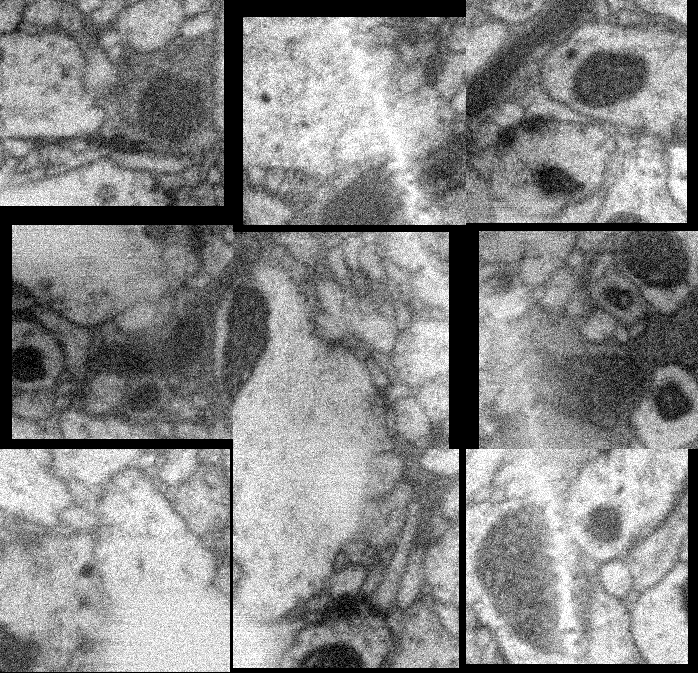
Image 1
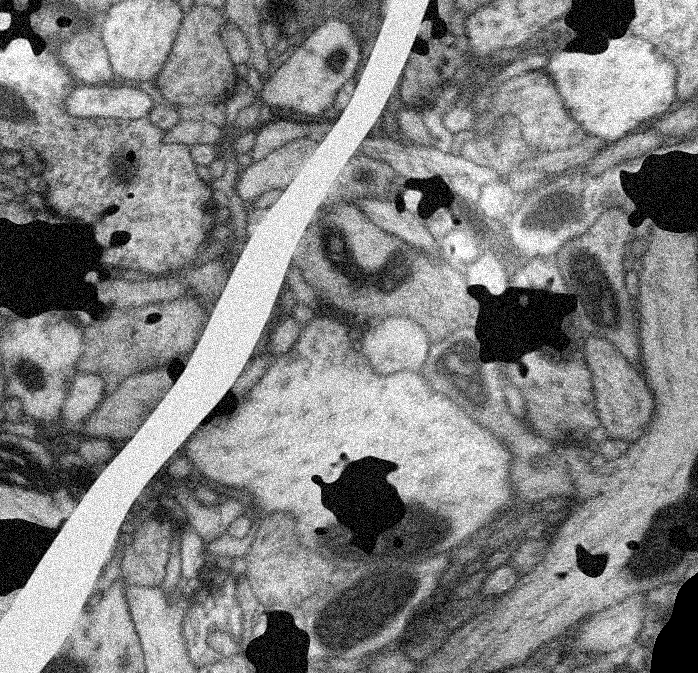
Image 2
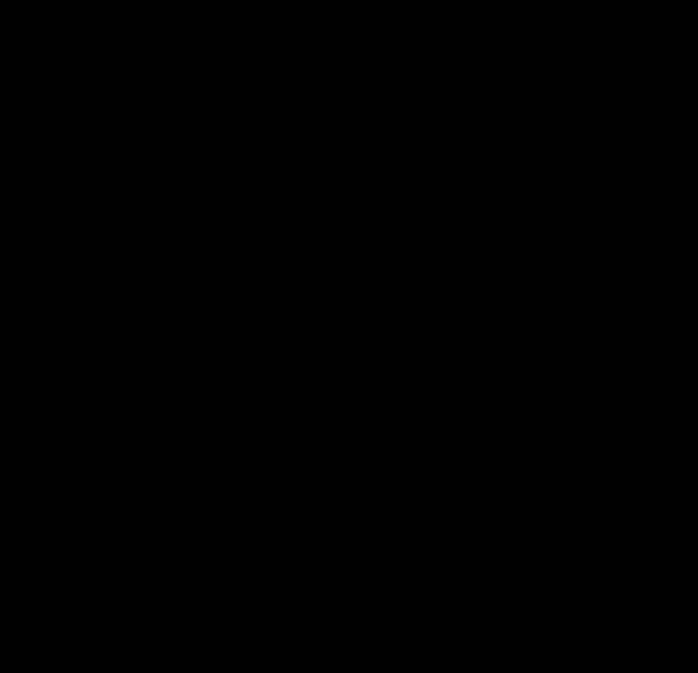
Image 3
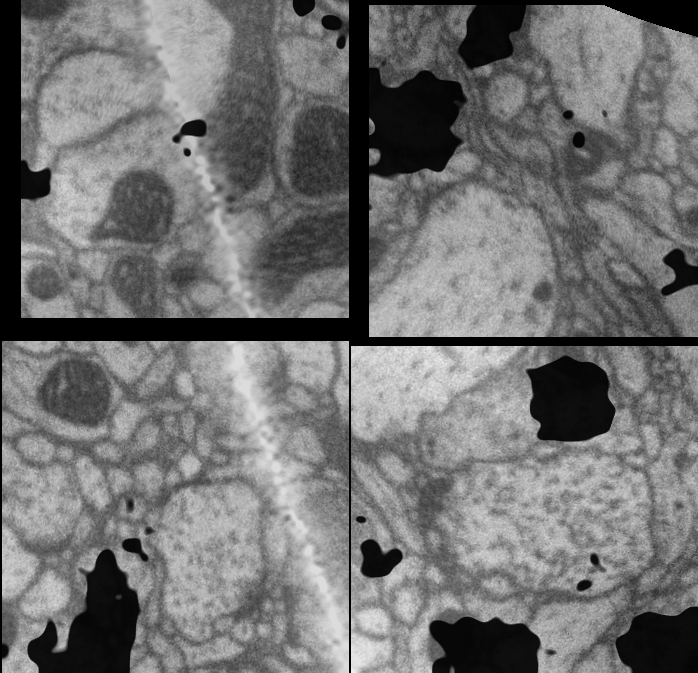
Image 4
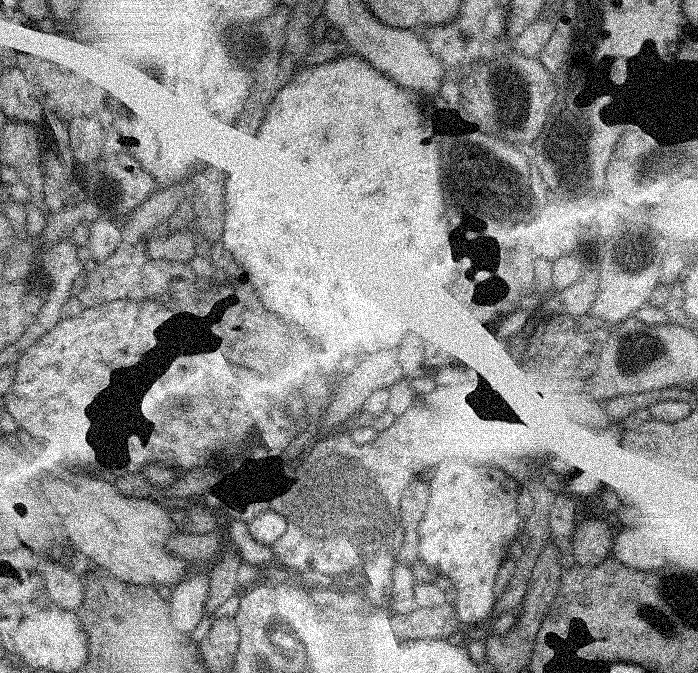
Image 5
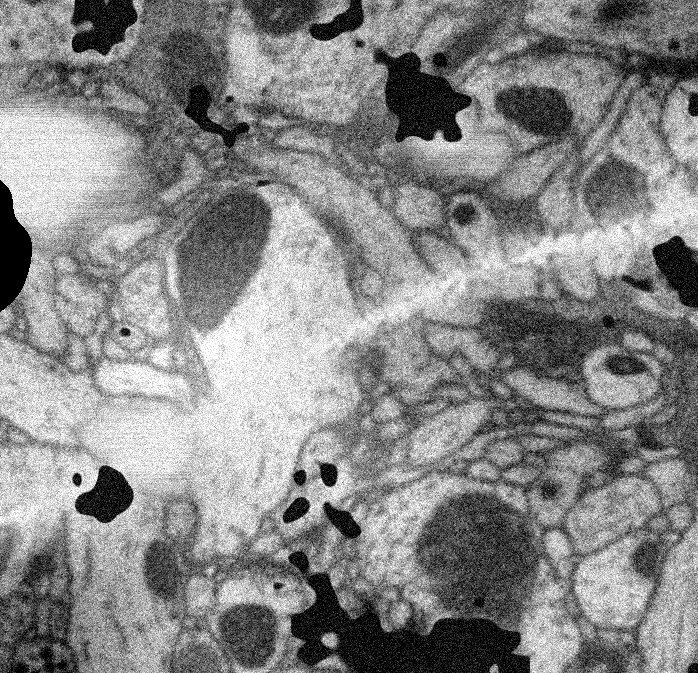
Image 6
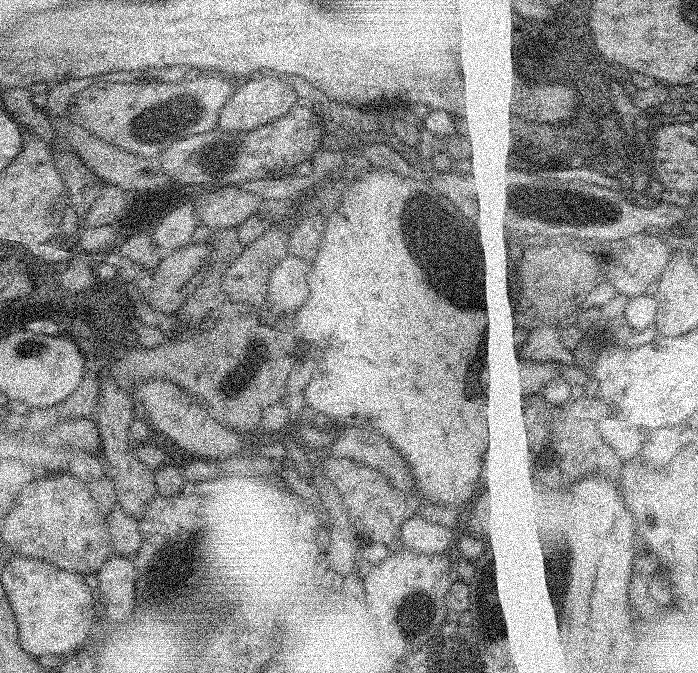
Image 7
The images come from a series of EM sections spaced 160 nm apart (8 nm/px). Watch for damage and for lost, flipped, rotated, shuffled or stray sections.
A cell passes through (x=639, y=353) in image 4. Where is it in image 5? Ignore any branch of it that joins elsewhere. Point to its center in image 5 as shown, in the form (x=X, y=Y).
(x=103, y=237)

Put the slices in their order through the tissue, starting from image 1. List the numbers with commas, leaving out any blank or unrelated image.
1, 6, 7, 2, 4, 5

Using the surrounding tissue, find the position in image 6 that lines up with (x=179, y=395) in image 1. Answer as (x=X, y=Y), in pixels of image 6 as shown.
(x=146, y=332)

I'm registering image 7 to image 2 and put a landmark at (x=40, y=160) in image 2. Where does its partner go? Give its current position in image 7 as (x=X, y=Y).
(x=228, y=663)

